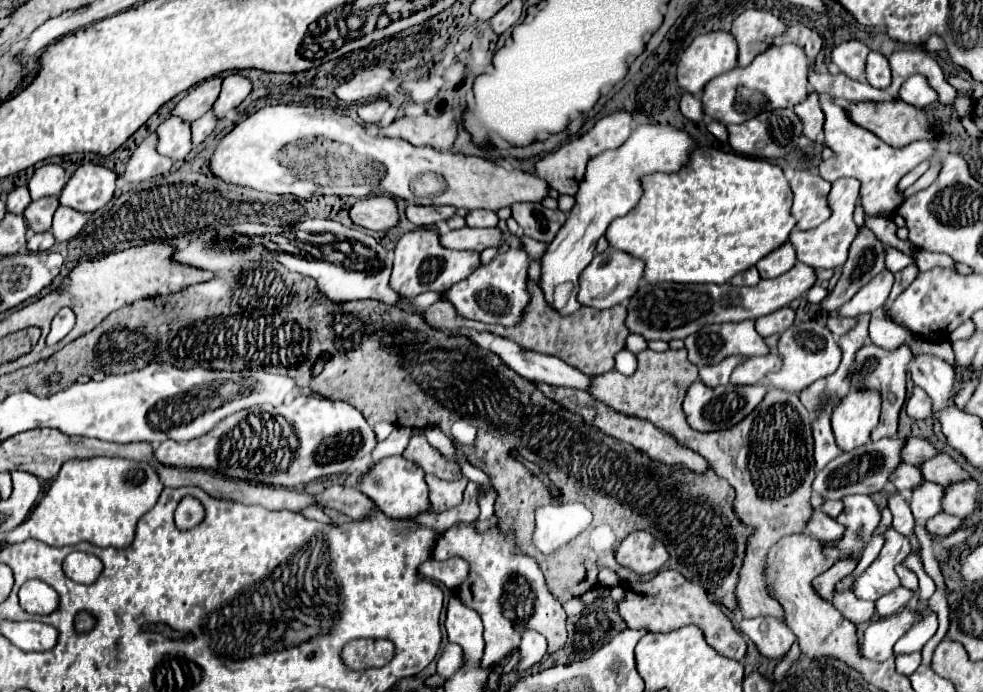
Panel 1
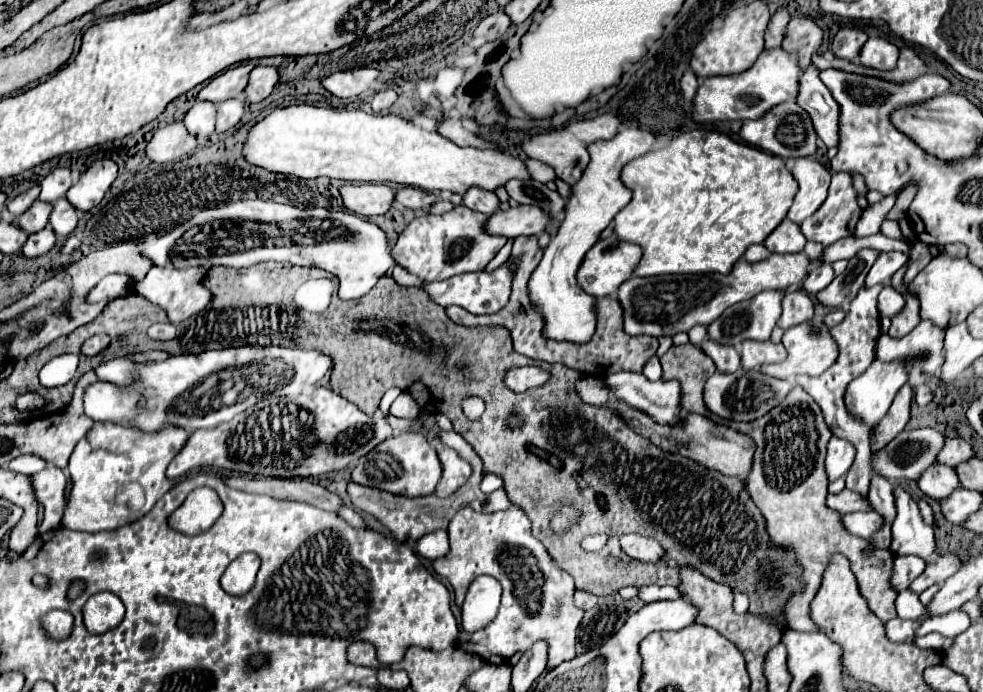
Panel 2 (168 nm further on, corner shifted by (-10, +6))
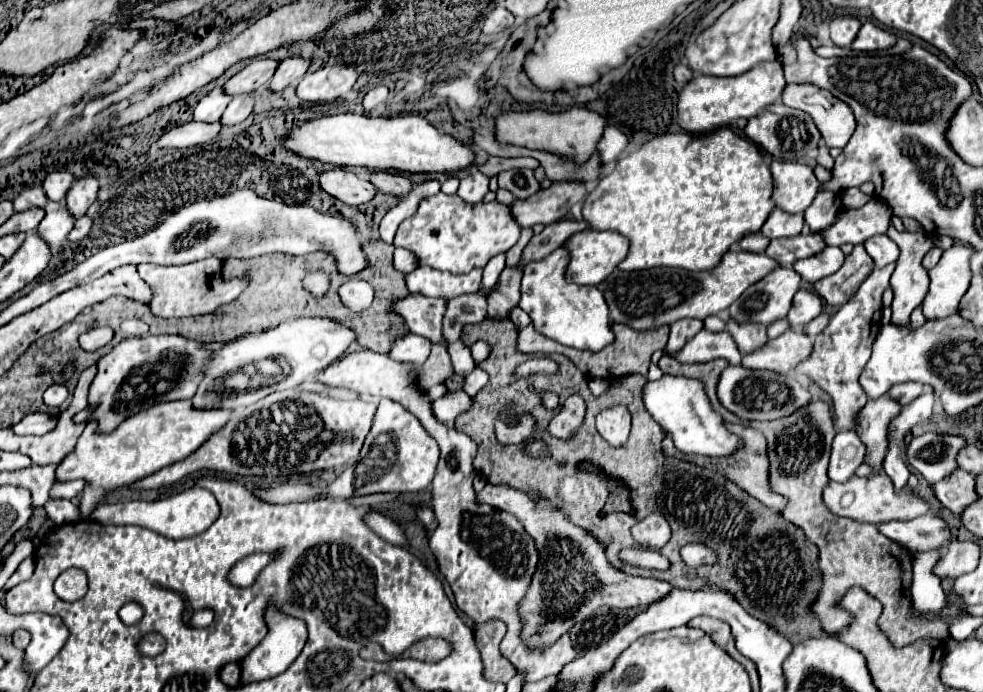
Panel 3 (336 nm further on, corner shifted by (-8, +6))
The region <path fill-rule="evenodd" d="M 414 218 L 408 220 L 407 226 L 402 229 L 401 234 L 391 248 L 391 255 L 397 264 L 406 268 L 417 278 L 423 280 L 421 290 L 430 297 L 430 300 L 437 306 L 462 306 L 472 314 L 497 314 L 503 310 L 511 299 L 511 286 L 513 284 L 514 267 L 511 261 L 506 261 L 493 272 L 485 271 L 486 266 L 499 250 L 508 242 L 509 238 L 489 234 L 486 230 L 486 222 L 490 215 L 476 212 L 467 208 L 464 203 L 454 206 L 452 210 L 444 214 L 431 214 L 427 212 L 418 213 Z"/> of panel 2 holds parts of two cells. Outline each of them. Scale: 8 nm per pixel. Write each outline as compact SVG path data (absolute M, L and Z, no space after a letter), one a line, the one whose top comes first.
M464 203L454 206L452 210L444 214L431 214L427 212L418 213L414 218L408 220L407 226L402 229L401 234L391 248L391 255L397 264L406 268L412 274L416 274L420 280L433 282L446 280L456 274L485 270L488 262L498 254L499 250L508 242L509 238L489 234L486 230L486 222L490 215L476 212L467 208Z
M506 261L493 272L485 270L456 274L451 278L439 281L423 281L421 290L430 297L430 300L437 306L462 306L472 314L497 314L503 310L511 299L511 286L513 284L514 267L511 261Z

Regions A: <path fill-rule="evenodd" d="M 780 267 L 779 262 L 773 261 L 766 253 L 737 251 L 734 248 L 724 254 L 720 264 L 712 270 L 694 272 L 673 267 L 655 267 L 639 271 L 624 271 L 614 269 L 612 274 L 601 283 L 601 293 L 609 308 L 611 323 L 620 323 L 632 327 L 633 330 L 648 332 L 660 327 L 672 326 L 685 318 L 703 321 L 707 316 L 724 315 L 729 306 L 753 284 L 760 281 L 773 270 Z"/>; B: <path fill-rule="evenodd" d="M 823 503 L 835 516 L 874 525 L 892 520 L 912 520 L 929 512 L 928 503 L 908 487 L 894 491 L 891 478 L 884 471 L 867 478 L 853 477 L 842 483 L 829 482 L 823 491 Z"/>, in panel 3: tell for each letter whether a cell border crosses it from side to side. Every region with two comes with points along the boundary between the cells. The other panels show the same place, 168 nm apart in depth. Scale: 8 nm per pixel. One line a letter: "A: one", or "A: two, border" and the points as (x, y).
A: one
B: one

